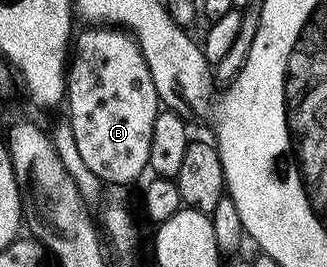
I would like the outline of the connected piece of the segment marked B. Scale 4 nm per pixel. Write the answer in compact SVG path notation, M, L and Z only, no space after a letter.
M85 28L80 35L76 35L73 44L73 59L68 67L67 75L67 93L65 100L67 105L69 104L69 115L67 115L67 121L73 130L73 137L75 137L75 143L77 149L86 164L87 168L93 172L104 183L111 184L129 184L133 180L137 179L143 172L148 169L148 156L149 147L152 143L153 123L156 120L156 116L161 109L161 103L159 97L156 94L156 88L153 85L153 78L149 73L148 65L145 64L144 56L139 51L139 46L136 44L132 35L124 32L119 28Z

